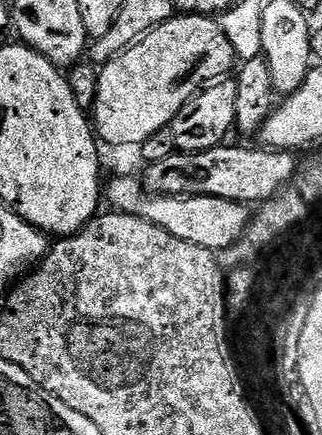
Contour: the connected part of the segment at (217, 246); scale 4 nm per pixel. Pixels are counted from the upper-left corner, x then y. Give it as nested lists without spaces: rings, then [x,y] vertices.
[[[122,175],[111,183],[109,180],[104,195],[108,203],[110,199],[114,206],[111,208],[115,212],[152,221],[152,225],[168,229],[168,233],[172,233],[174,237],[192,241],[192,245],[200,245],[215,253],[225,253],[245,233],[252,218],[251,208],[247,204],[224,201],[220,197],[156,195],[146,190],[141,178],[133,179],[130,175]]]

